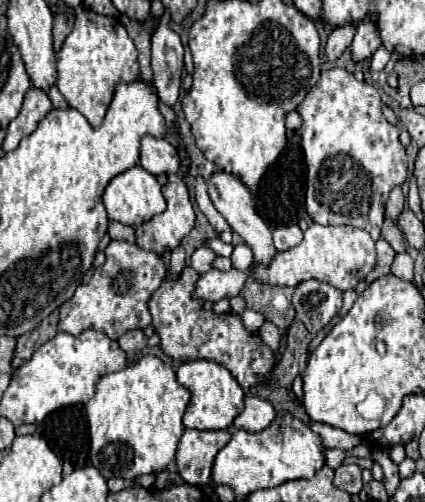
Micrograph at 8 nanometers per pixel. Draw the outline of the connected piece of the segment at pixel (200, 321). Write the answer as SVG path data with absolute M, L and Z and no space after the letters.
M187 266L177 282L165 280L151 296L149 310L153 316L155 332L161 336L163 352L175 362L197 358L217 362L225 366L245 390L253 384L265 382L273 366L273 352L261 342L257 334L249 334L247 330L243 330L239 314L229 312L217 316L211 310L203 310L203 302L195 302L195 298L191 298L195 278L199 278L199 274L191 266Z

